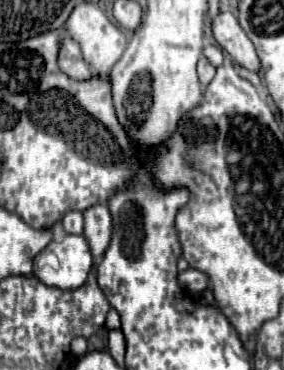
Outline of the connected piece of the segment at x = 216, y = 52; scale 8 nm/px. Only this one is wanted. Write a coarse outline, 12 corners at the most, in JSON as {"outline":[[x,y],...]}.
{"outline":[[207,45],[203,55],[211,65],[223,63],[223,49]]}

